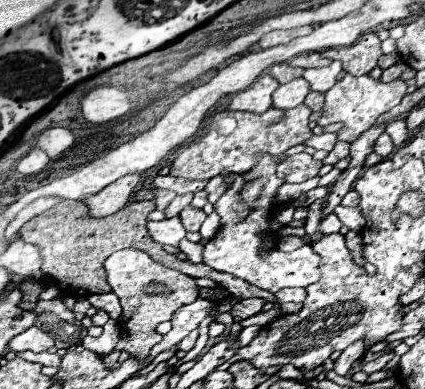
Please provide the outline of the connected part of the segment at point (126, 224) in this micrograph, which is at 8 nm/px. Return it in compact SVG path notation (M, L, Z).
M141 200L141 202L129 202L125 208L121 208L117 214L113 216L105 216L105 218L89 218L85 214L85 204L83 202L61 202L57 206L53 206L51 210L35 216L33 220L29 220L23 228L21 228L21 238L25 242L31 242L35 246L39 246L41 256L43 256L43 272L51 278L57 280L61 292L69 296L87 296L87 294L105 294L111 292L111 286L105 284L107 276L105 276L105 268L103 262L107 256L111 256L115 250L123 250L129 246L135 246L143 252L147 252L155 262L179 270L191 278L211 278L215 280L219 286L223 286L225 290L229 290L231 296L243 300L243 298L261 298L265 302L271 302L273 306L277 304L277 298L267 292L261 290L241 278L235 278L231 274L223 274L223 272L215 272L213 268L205 266L205 264L193 264L189 260L179 260L173 254L167 254L163 250L161 244L153 242L153 238L149 238L147 232L147 216L149 212L155 210L155 202L153 200Z

